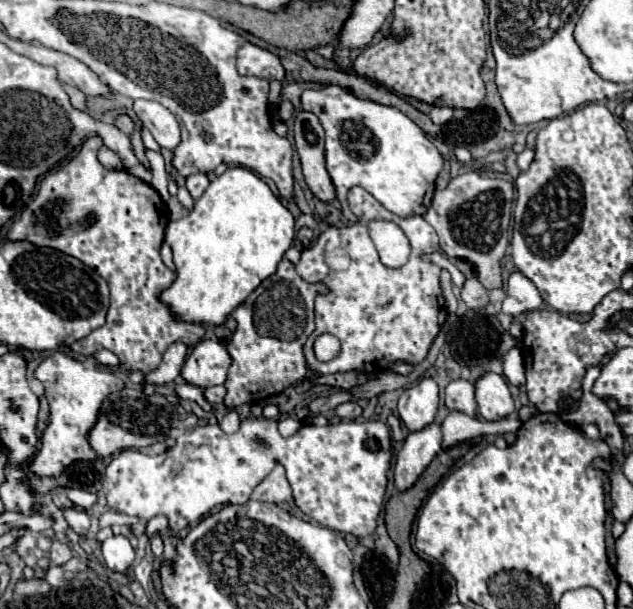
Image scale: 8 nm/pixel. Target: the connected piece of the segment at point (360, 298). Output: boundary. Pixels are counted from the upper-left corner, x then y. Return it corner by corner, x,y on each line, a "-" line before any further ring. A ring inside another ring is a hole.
353,187
349,191
349,207
351,211
359,217
357,223
345,227
345,229
337,229
337,227
329,227
325,229
309,247
301,249
301,259
295,265
297,273
309,281
309,283
325,283
329,293
321,295
317,293
315,297
315,331
309,335
309,339
303,345
303,353
307,359
307,367
315,373
315,375
327,375
327,373
339,373
339,371
385,371
391,363
395,361
409,361
409,363
421,363
435,339
435,335
441,331
447,311
443,305
443,293
441,293
441,285
439,285
439,275
441,275
441,267
429,261
423,261
425,255
439,251
439,237
435,233
435,229
421,217
421,215
413,215
407,219
401,219
389,211
385,211
375,197
371,197
369,193
365,193
365,189
357,189
-
369,221
397,221
399,229
407,235
409,243
411,243
411,257
409,263
401,269
389,269
379,261
379,255
375,251
375,245
369,237
-
321,333
331,333
341,341
341,351
335,359
319,363
313,355
313,341
317,335

